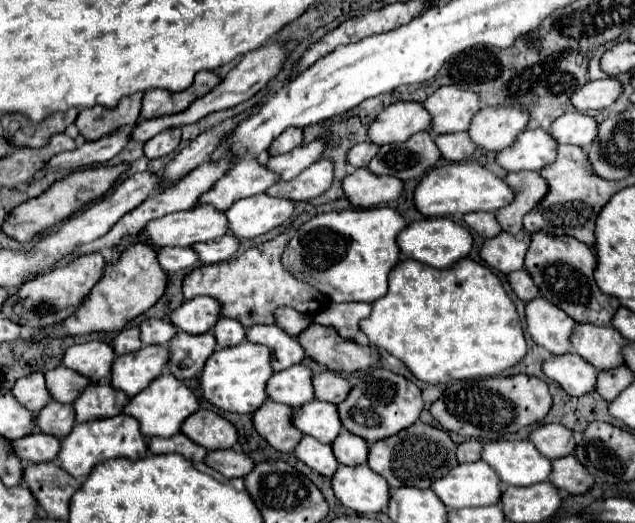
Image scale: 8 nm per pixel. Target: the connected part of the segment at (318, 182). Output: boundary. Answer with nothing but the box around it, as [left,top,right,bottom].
[267,159,333,201]

